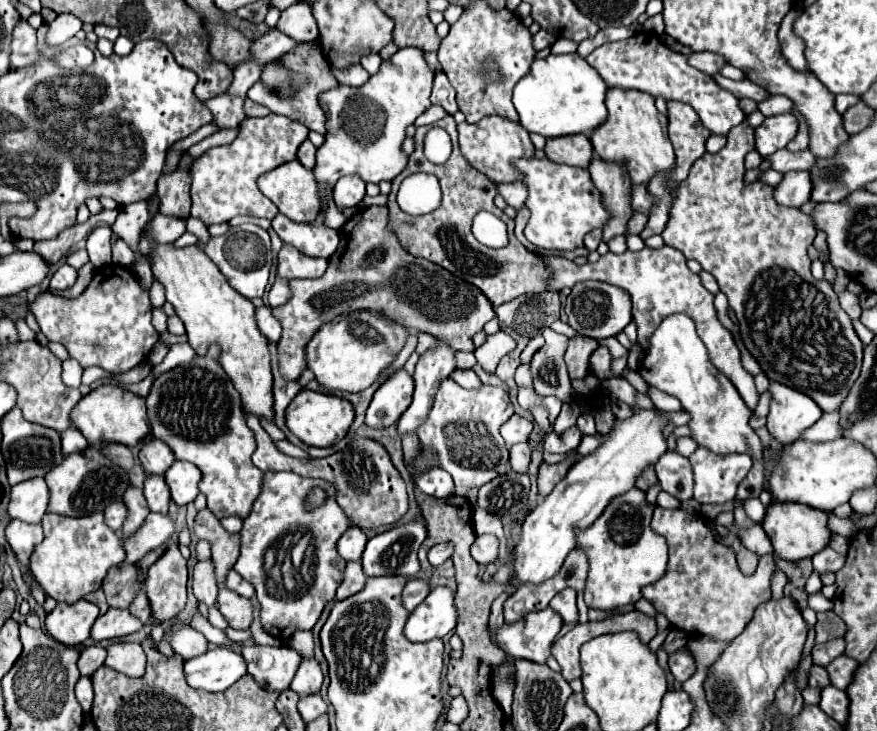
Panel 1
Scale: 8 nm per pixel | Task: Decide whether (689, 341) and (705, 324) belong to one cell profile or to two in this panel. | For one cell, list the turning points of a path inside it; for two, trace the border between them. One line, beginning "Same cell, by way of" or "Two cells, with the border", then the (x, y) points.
Two cells, with the border (679, 312), (686, 314), (694, 321), (696, 331), (708, 350), (710, 360)

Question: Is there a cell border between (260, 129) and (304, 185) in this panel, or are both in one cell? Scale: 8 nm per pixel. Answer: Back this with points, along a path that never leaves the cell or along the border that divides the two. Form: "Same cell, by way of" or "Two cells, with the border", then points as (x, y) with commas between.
Two cells, with the border (279, 214), (276, 205), (260, 191), (257, 180), (260, 175), (274, 170), (284, 163), (297, 160)

